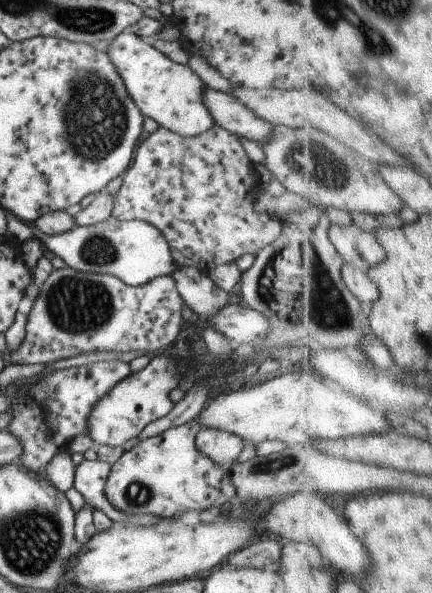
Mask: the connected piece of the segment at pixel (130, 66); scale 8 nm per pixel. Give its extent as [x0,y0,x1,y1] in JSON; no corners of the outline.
[105,30,215,137]

